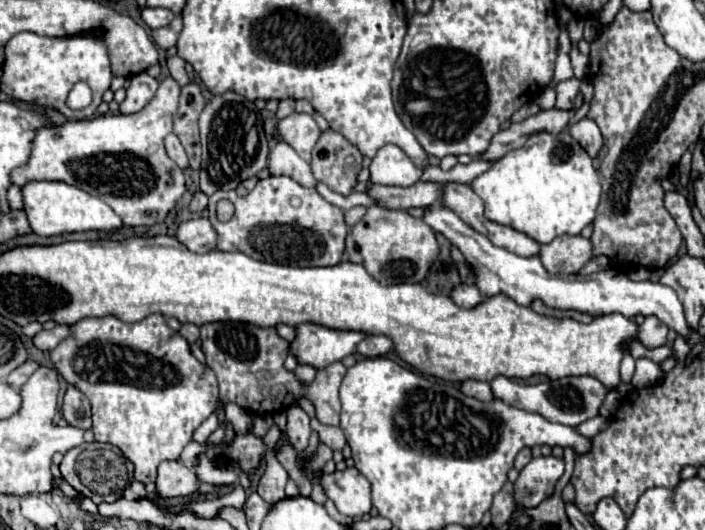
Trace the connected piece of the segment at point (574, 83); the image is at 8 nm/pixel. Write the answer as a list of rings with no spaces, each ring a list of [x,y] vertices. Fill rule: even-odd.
[[[570,78],[570,80],[564,80],[556,86],[556,108],[562,108],[562,110],[568,110],[572,108],[574,104],[574,98],[580,90],[580,80],[578,78]]]

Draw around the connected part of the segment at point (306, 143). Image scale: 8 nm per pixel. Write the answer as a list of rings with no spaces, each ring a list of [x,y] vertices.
[[[294,112],[288,118],[280,120],[278,130],[280,130],[282,138],[308,162],[310,152],[320,138],[320,128],[318,128],[316,120],[310,114]]]

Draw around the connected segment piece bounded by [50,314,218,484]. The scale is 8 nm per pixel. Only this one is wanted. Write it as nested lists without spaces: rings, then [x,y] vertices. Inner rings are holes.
[[[112,314],[104,318],[84,318],[72,326],[72,334],[50,352],[50,358],[64,380],[88,396],[92,404],[94,440],[118,446],[134,464],[134,478],[144,484],[156,482],[156,468],[160,462],[178,460],[182,448],[192,440],[192,432],[216,410],[218,384],[214,372],[190,356],[188,342],[166,326],[162,314],[150,314],[132,324]]]

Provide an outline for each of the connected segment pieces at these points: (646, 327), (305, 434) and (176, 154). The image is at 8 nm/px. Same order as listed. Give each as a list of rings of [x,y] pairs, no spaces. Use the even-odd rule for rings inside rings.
[[[648,316],[640,324],[638,340],[648,348],[656,348],[656,346],[666,344],[666,334],[668,334],[668,326],[664,326],[656,316]]]
[[[298,404],[290,406],[290,410],[286,414],[288,414],[288,428],[286,428],[288,442],[294,446],[296,452],[302,452],[302,450],[306,450],[308,438],[310,438],[310,432],[312,432],[310,418]]]
[[[168,134],[168,138],[166,138],[166,150],[168,150],[170,158],[172,158],[182,170],[188,168],[188,156],[186,156],[180,140],[176,138],[176,134]]]

